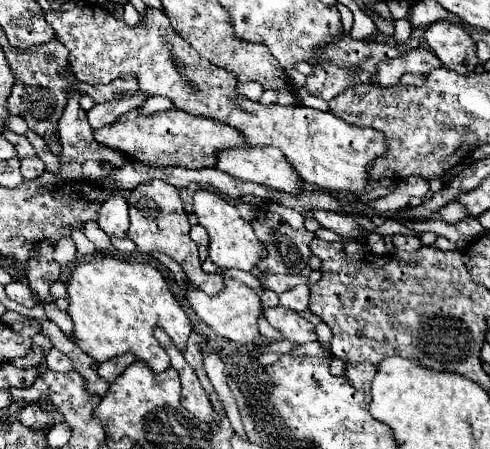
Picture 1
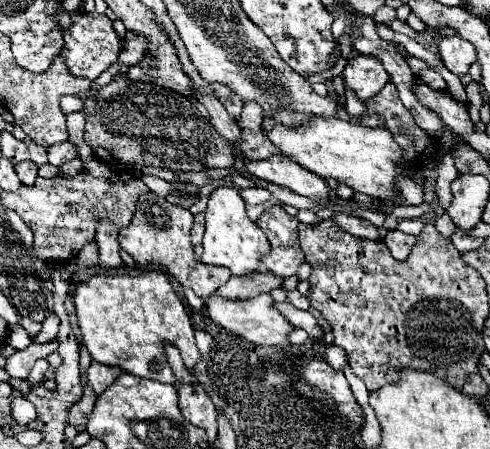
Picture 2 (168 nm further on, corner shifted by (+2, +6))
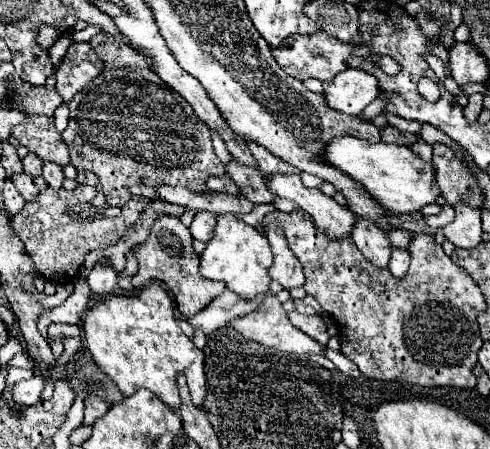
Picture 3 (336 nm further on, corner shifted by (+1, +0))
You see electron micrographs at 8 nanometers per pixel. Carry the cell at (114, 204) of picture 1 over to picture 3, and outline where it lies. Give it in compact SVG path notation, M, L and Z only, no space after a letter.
M99 261L87 277L91 291L97 295L113 293L117 289L117 279L119 279L119 273L113 269L111 261Z

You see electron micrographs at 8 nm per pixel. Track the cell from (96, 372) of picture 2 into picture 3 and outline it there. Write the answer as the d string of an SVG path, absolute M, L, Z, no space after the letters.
M87 395L85 397L85 419L83 425L93 425L95 419L99 419L111 405L99 397L99 395Z

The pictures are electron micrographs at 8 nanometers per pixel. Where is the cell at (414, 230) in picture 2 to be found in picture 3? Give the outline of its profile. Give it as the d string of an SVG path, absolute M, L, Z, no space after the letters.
M405 229L393 230L388 234L388 238L392 247L406 249L410 243L412 234Z

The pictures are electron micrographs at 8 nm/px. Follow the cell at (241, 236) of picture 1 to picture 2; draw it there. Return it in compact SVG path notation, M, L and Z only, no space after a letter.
M216 187L208 199L206 207L206 231L204 231L204 253L200 257L206 265L220 265L230 269L232 275L250 275L258 271L262 255L270 251L270 243L264 231L248 219L244 201L234 187Z

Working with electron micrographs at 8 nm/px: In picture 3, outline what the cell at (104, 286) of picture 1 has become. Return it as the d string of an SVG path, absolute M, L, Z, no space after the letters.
M151 283L139 295L99 297L83 317L83 339L95 365L119 387L125 397L145 387L177 411L179 391L175 377L177 373L185 373L191 399L195 405L203 405L207 393L203 351L197 349L181 331L175 317L175 305L159 283Z

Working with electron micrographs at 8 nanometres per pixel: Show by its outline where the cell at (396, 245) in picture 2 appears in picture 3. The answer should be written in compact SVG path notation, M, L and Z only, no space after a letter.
M391 247L391 261L389 261L389 269L393 271L395 277L403 277L407 273L409 267L409 251L407 249L399 249L399 247Z

